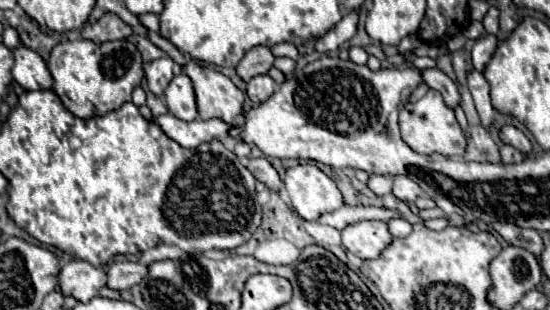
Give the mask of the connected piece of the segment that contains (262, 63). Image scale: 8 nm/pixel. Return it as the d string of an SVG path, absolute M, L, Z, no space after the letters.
M257 46L257 48L251 48L237 64L237 74L245 82L249 82L257 74L267 74L273 68L273 62L275 62L273 52L265 46Z

